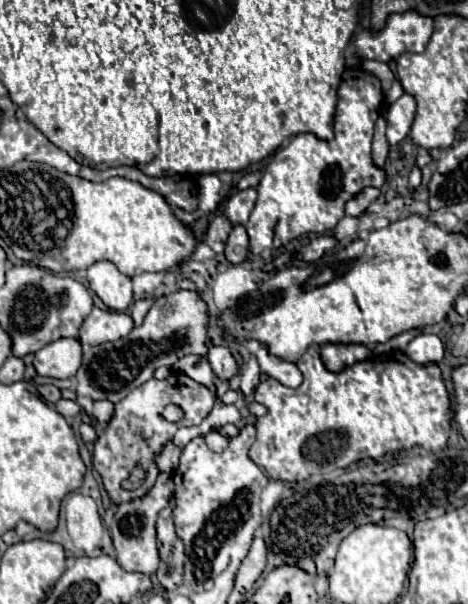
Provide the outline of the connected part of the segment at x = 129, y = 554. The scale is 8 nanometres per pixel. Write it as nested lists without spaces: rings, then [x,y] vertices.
[[[160,473],[156,479],[156,485],[140,499],[132,499],[118,505],[118,511],[114,515],[114,523],[110,527],[110,535],[118,553],[118,563],[124,571],[154,575],[158,569],[158,549],[156,549],[156,519],[158,513],[170,505],[174,493],[172,477],[166,473]]]

